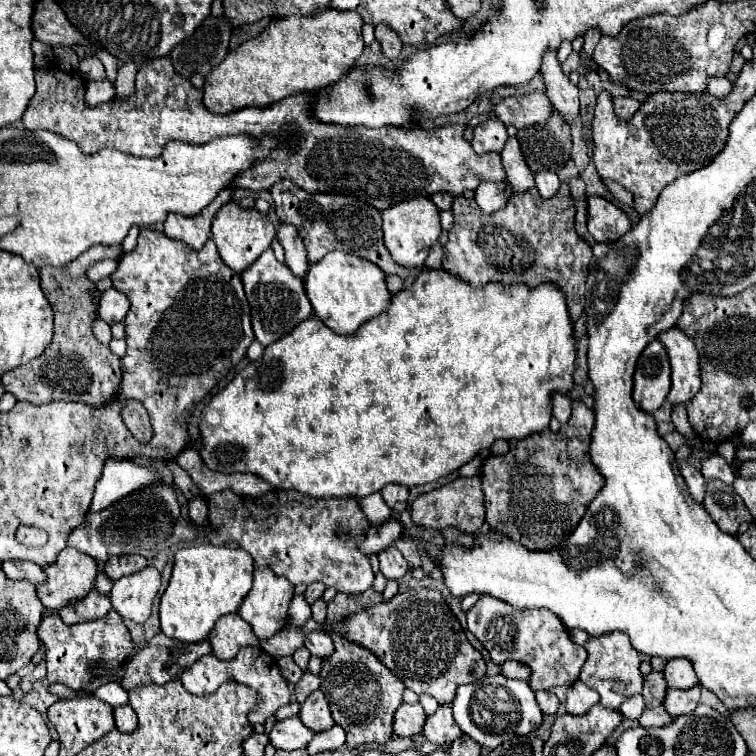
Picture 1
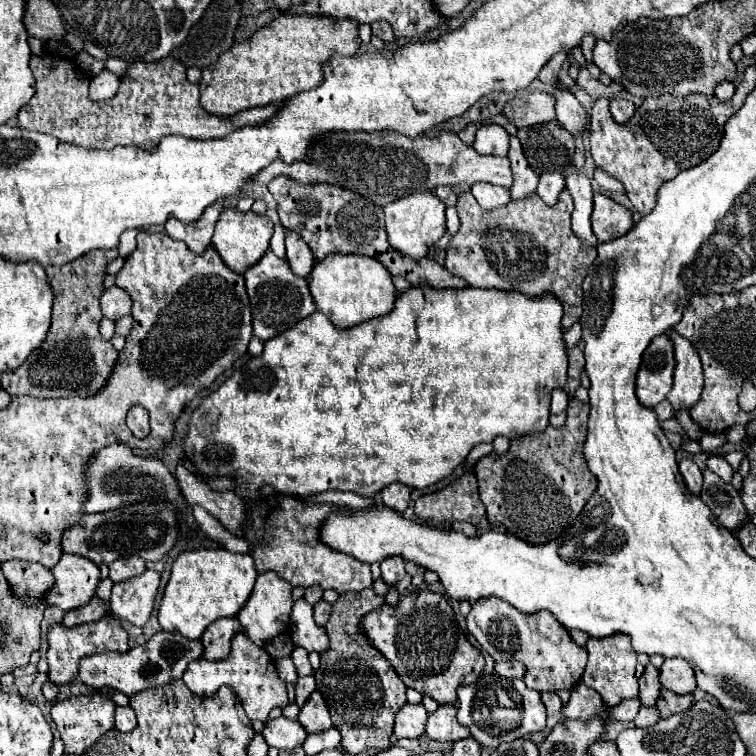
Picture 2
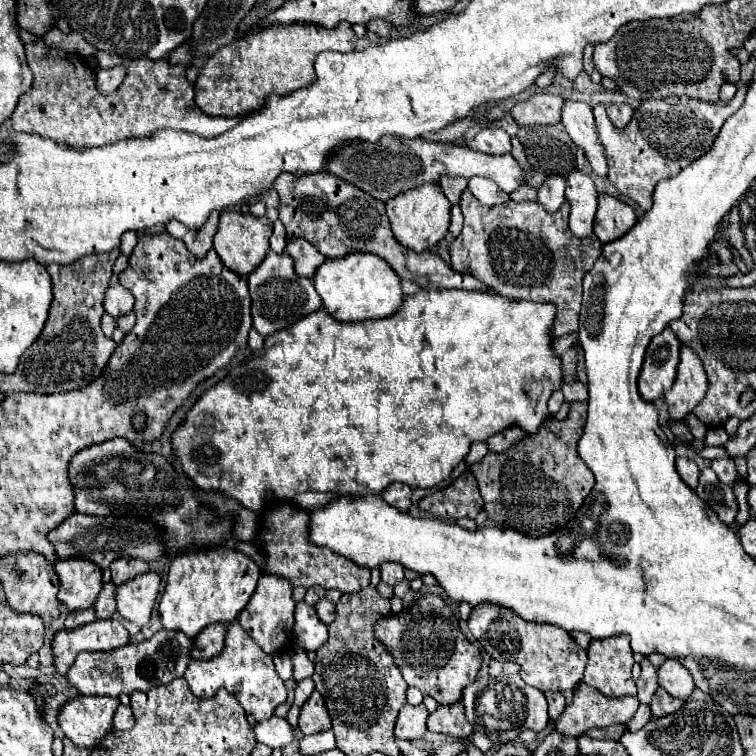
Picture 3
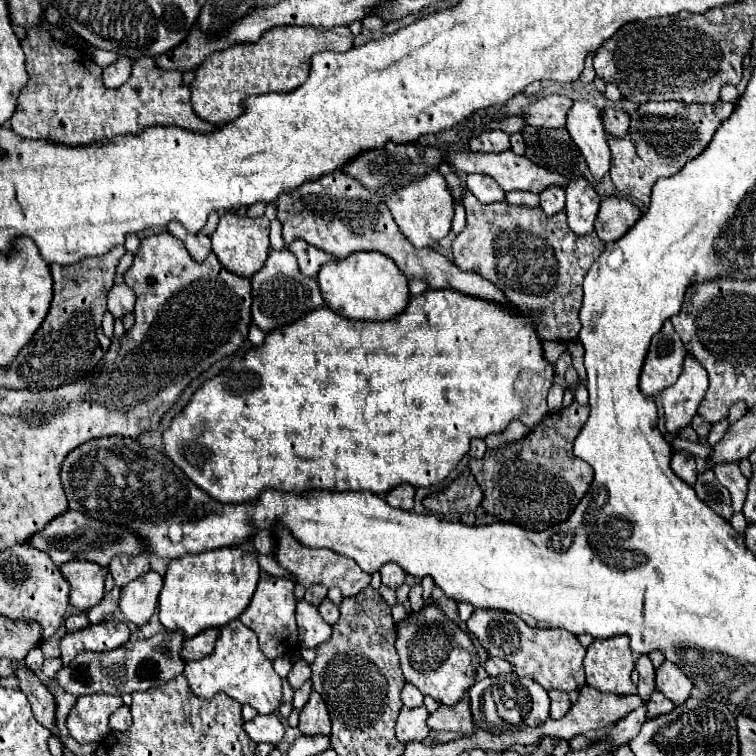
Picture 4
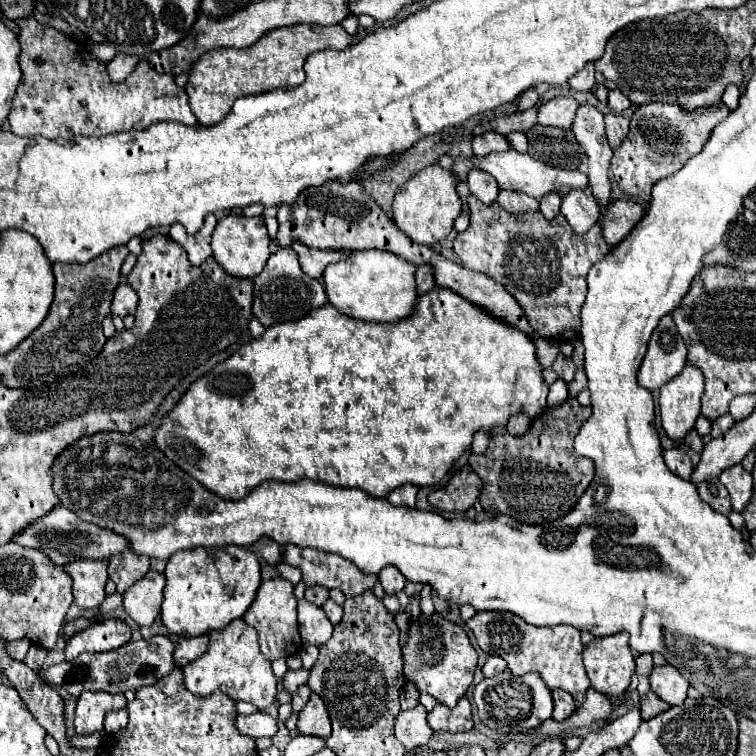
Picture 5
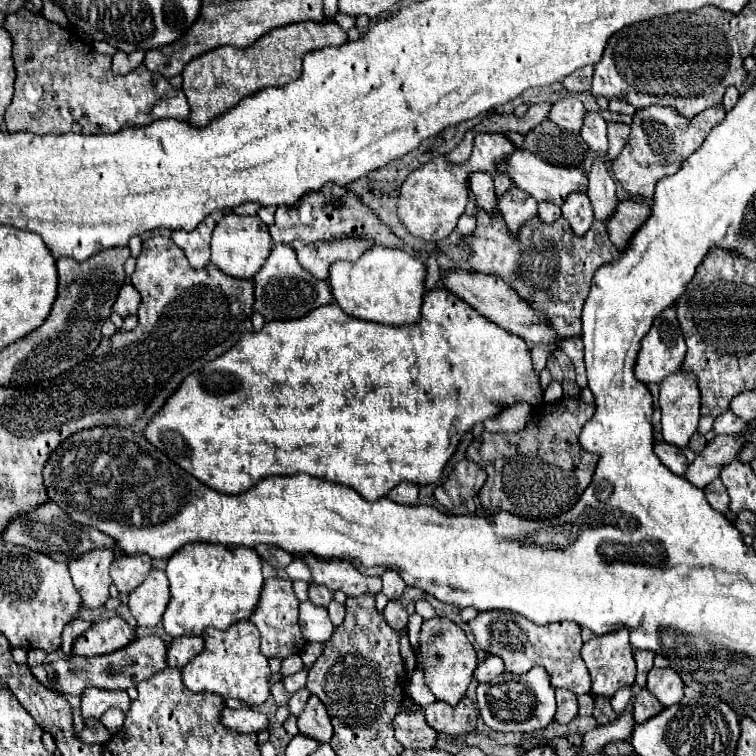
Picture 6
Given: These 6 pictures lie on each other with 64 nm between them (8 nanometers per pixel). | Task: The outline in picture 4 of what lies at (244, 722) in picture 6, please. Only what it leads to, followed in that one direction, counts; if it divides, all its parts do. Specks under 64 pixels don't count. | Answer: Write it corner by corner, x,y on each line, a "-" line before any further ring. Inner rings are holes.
254,716
250,722
244,722
244,732
254,742
270,742
278,744
284,738
284,726
276,716

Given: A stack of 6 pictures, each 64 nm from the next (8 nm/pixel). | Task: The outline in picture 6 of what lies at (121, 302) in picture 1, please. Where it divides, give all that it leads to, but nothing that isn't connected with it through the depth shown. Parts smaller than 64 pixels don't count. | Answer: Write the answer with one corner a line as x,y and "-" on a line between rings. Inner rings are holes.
124,284
120,294
118,294
118,300
114,304
114,312
124,318
124,316
130,316
130,314
136,314
138,306
140,306
138,290
132,284

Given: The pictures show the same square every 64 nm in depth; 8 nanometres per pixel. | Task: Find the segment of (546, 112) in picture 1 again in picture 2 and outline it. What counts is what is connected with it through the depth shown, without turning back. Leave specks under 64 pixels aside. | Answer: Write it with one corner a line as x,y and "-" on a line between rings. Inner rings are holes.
530,92
526,96
518,96
510,100
504,108
504,116
514,122
518,128
548,124
556,120
556,98
544,92

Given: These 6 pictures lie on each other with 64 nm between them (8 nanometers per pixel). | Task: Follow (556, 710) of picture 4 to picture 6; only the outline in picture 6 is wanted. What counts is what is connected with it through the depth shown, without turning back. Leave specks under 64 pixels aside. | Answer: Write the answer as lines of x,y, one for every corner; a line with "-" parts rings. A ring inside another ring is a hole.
556,690
556,700
558,700
558,712
556,712
556,722
568,724
578,716
578,700
576,694
568,690

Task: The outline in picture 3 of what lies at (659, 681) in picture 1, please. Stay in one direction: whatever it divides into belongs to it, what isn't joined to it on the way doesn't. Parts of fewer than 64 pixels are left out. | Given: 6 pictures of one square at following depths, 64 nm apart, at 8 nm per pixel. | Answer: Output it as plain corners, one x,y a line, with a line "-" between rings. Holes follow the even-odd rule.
644,658
640,662
642,666
642,672
640,672
640,678
636,680
636,686
638,686
638,698
642,704
650,704
656,688
658,688
658,676
656,676
656,668
650,664
648,658

